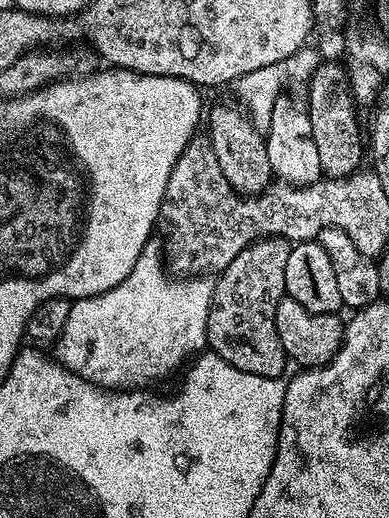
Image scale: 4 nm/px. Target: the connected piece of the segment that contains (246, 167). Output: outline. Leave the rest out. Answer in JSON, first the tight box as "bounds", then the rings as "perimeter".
{"bounds":[206,103,274,195],"perimeter":[[[218,103],[209,108],[206,115],[208,136],[222,175],[231,187],[240,195],[260,195],[274,179],[270,157],[267,156],[266,137],[251,116],[239,104],[232,103]]]}

